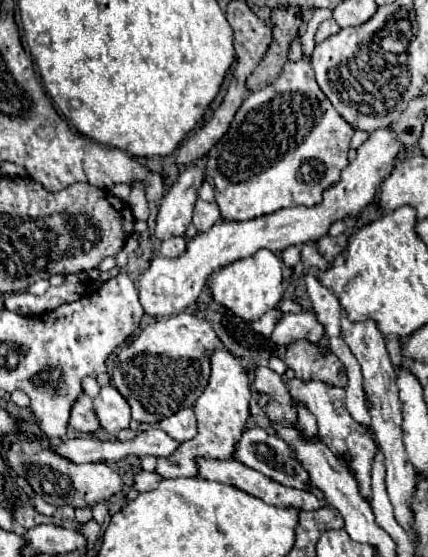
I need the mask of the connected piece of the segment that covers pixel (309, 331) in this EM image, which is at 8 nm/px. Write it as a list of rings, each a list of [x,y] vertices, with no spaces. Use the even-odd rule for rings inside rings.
[[[302,312],[302,314],[284,314],[284,318],[276,324],[272,332],[272,342],[286,346],[296,340],[312,340],[318,342],[324,336],[324,326],[318,322],[314,314]]]

